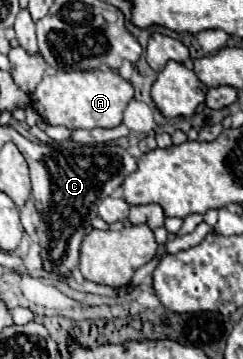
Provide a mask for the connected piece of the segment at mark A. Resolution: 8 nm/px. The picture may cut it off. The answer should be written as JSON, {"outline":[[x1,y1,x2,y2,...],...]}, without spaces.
{"outline":[[49,66,39,86,31,94,31,106,41,114,43,120,47,120,47,124,59,124,71,130,119,126,129,100,133,100,133,86,123,80,117,70,60,72]]}

